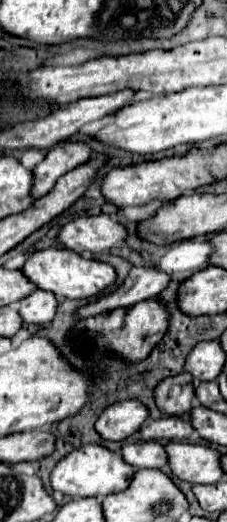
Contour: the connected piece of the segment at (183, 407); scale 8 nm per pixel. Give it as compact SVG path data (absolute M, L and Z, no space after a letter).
M185 372L177 376L169 376L155 386L153 394L155 394L155 404L163 414L185 416L189 414L193 400L191 376Z

